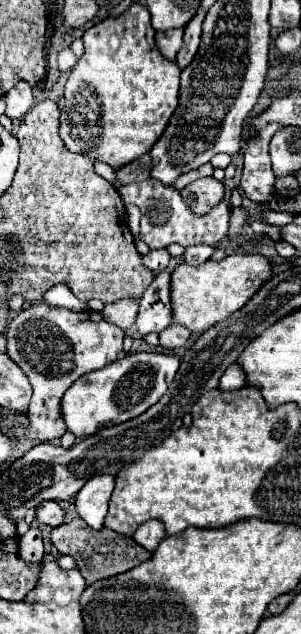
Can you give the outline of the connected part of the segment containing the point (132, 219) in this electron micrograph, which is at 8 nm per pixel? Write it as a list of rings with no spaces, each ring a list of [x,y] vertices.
[[[133,204],[125,205],[125,209],[128,217],[128,227],[134,238],[137,239],[140,232],[141,212],[139,208]]]

